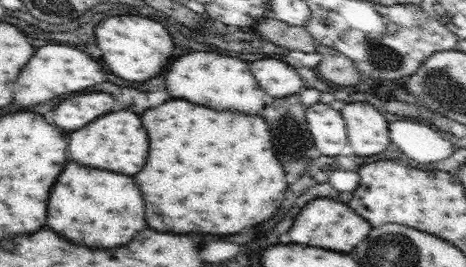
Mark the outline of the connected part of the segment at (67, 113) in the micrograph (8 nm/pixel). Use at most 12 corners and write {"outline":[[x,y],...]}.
{"outline":[[108,93],[70,97],[54,109],[58,127],[76,131],[112,109]]}

